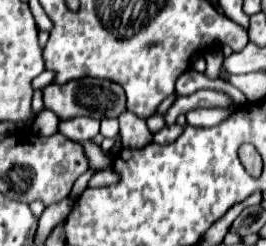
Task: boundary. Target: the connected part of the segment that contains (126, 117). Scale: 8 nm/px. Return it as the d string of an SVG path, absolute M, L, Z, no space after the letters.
M123 112L123 116L119 116L119 126L121 142L125 148L143 148L153 140L153 134L149 132L145 120L133 112Z

